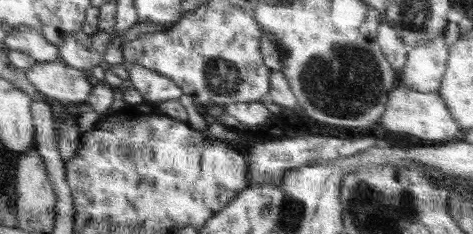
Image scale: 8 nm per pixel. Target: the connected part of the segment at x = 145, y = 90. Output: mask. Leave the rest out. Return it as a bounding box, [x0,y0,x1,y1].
[123,62,181,103]

